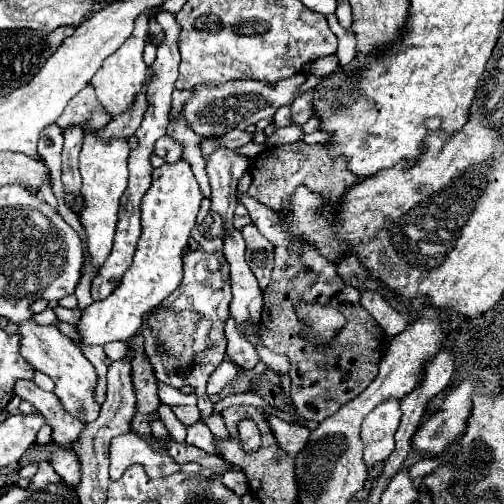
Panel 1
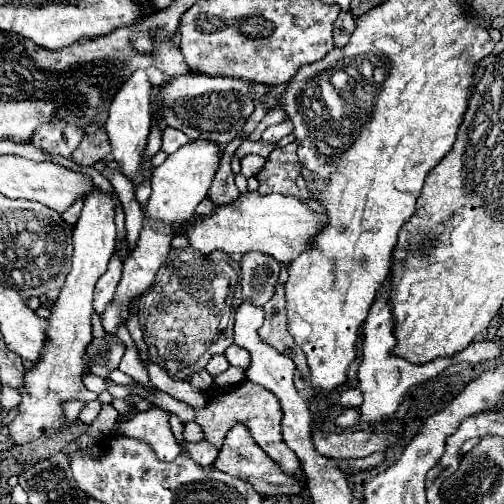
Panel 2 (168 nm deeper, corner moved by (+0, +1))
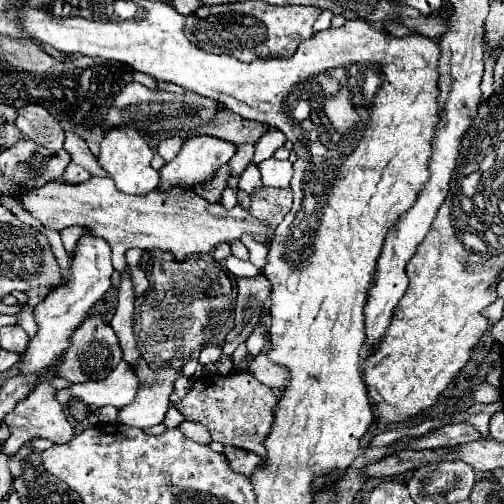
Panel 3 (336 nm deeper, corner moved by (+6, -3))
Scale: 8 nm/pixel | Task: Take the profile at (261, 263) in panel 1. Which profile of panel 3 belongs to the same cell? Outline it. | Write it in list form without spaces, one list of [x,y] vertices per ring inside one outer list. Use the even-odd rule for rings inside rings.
[[[262,273],[254,279],[238,279],[234,329],[228,333],[226,343],[222,345],[226,355],[232,355],[236,347],[252,335],[268,297],[270,297],[270,283]]]

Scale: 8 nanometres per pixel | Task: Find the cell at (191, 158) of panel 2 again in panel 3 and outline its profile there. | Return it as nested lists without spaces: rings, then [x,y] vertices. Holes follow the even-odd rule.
[[[210,135],[190,137],[182,145],[178,157],[160,169],[162,175],[160,185],[164,189],[176,183],[194,187],[196,183],[210,181],[214,171],[220,165],[228,163],[234,157],[234,153],[236,153],[236,145],[230,141],[222,141]]]

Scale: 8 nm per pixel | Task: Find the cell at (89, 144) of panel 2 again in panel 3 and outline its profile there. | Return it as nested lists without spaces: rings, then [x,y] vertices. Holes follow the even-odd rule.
[[[70,163],[68,167],[66,167],[66,173],[62,175],[62,183],[84,183],[84,181],[88,181],[90,179],[90,173],[86,171],[86,169],[82,169],[82,167],[78,167],[78,165],[74,165],[74,163]]]

